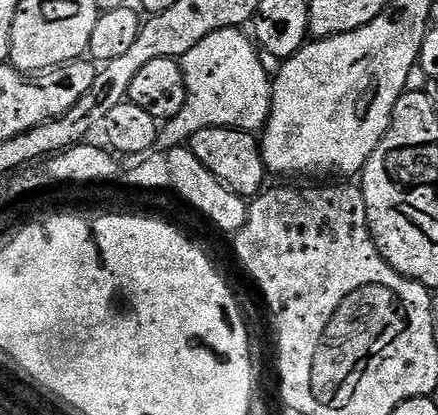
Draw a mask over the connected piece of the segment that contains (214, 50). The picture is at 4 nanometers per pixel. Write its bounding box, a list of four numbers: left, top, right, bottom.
[154,28,274,152]

